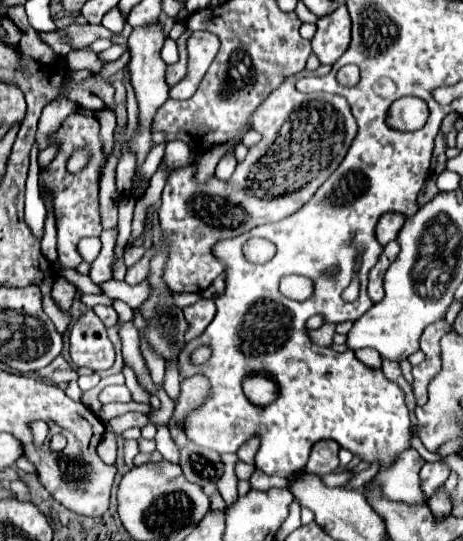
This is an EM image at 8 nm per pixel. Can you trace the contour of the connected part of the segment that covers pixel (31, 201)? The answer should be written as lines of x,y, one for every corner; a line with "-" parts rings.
35,140
30,152
30,176
26,184
26,224
32,228
32,232
36,232
36,236
42,238
46,208
44,208
44,202
40,200
37,157
38,144

